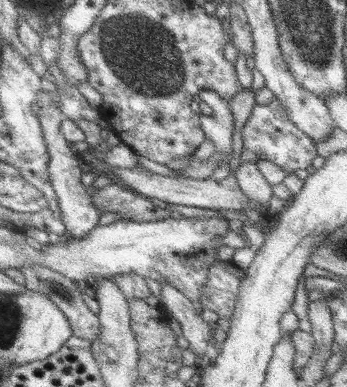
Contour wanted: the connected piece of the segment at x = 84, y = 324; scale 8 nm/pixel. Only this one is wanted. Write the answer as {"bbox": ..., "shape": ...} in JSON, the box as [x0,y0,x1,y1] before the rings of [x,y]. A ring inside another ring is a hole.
{"bbox":[20,264,98,342],"shape":[[[40,264],[22,266],[20,272],[24,276],[23,288],[46,296],[68,321],[72,335],[90,342],[98,337],[98,318],[88,310],[77,290],[82,285]]]}

